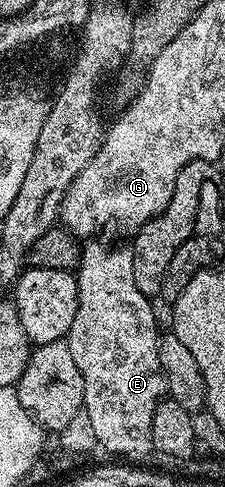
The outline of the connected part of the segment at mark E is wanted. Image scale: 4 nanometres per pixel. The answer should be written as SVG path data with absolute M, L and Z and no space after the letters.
M92 238L83 245L80 254L80 267L75 273L76 285L78 286L78 314L74 314L74 322L70 326L67 334L70 352L74 354L74 362L78 362L78 368L82 370L84 378L84 406L83 411L90 414L90 422L94 425L97 445L101 449L105 448L108 452L113 452L116 458L140 458L148 451L153 451L154 441L152 438L152 427L154 426L154 414L156 407L166 396L166 381L164 378L164 369L160 367L160 342L161 333L156 333L156 312L152 309L153 301L138 290L134 282L134 254L131 247L125 244L103 244L103 239Z

